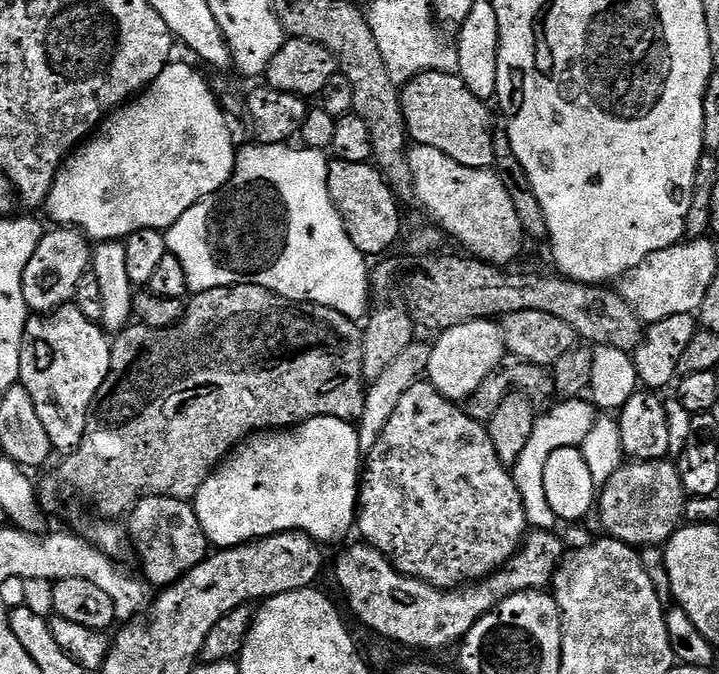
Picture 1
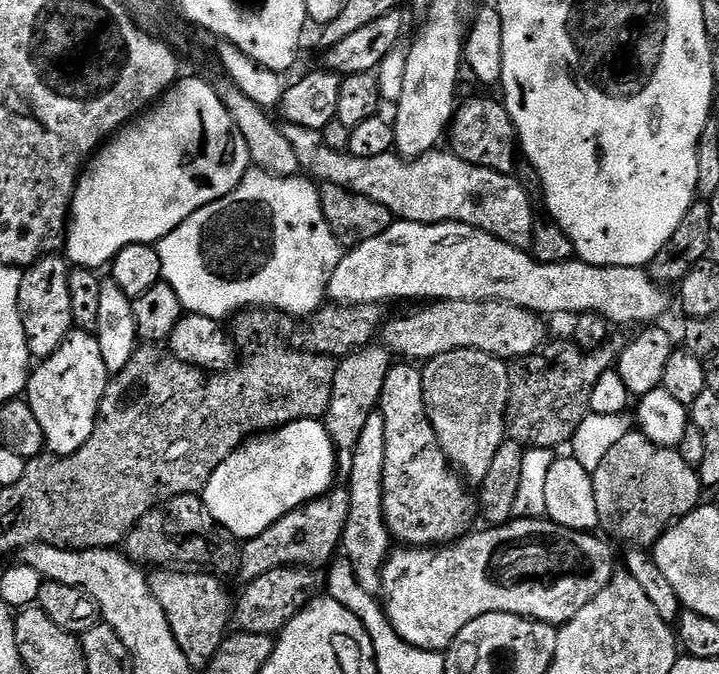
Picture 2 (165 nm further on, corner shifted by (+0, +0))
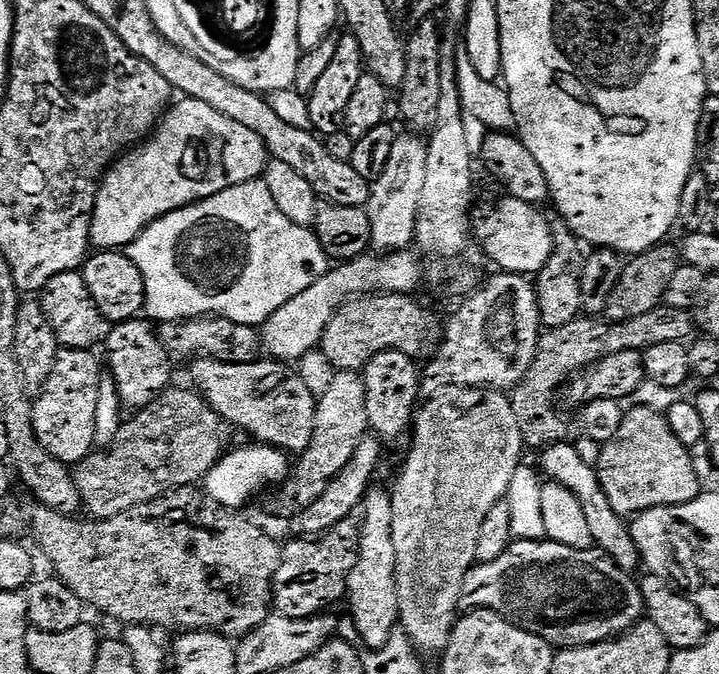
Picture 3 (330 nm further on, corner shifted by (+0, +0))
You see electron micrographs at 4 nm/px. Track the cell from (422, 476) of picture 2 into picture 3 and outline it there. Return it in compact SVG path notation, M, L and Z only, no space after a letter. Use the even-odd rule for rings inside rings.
M386 350L370 358L370 362L362 369L362 375L366 386L366 418L369 429L385 445L396 444L403 436L405 439L414 424L414 413L418 408L416 395L421 395L422 392L422 372L417 361L398 350Z

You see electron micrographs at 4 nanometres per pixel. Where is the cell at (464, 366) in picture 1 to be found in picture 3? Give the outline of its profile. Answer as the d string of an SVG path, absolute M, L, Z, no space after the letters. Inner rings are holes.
M449 386L427 399L415 413L414 427L410 432L412 453L391 494L399 627L417 652L425 657L439 657L446 650L458 619L466 574L477 563L478 530L482 530L486 514L490 514L490 510L507 497L510 478L514 478L514 470L521 467L520 455L526 452L526 445L518 418L514 418L512 401L503 391L479 386Z

